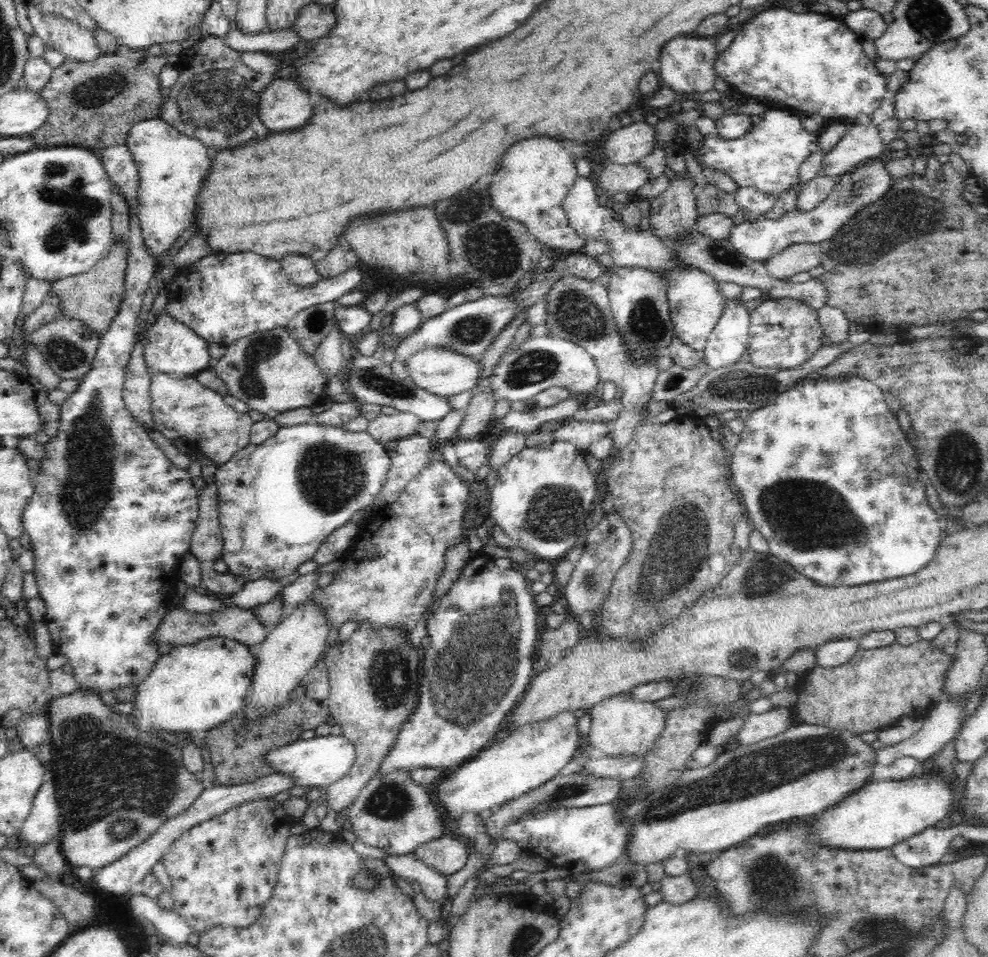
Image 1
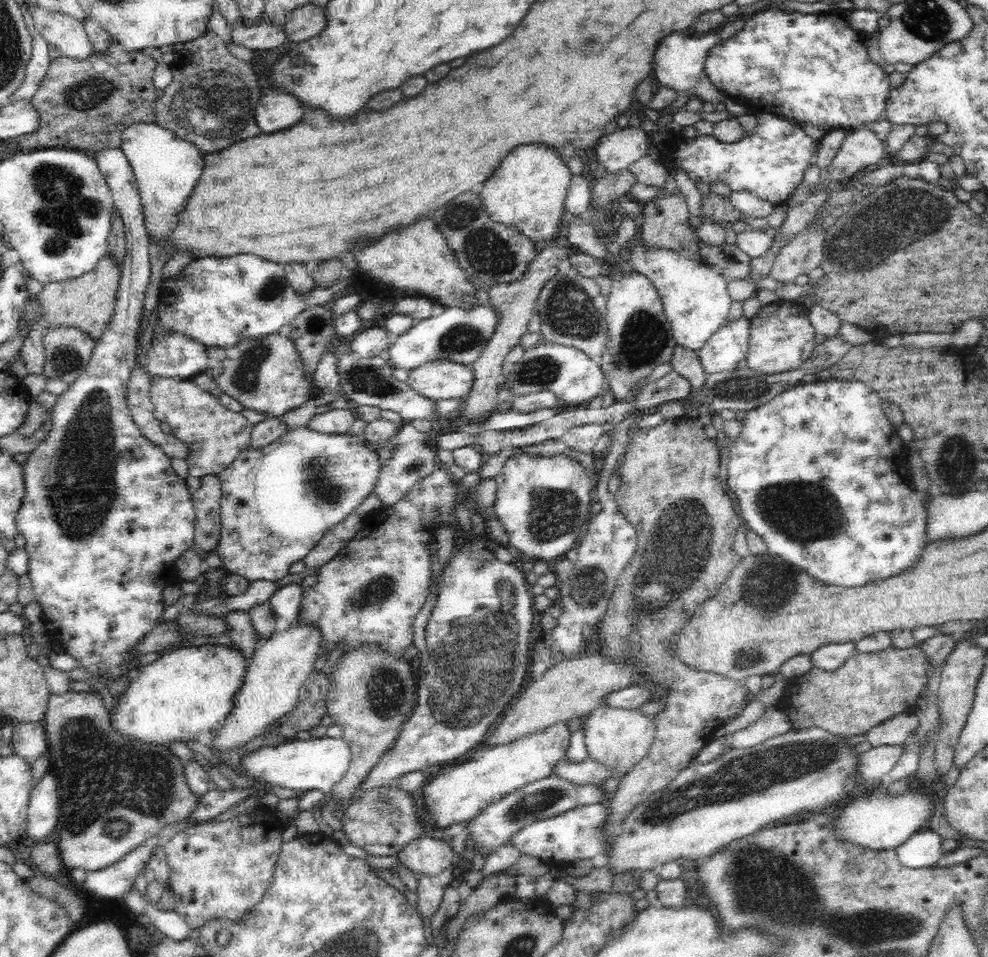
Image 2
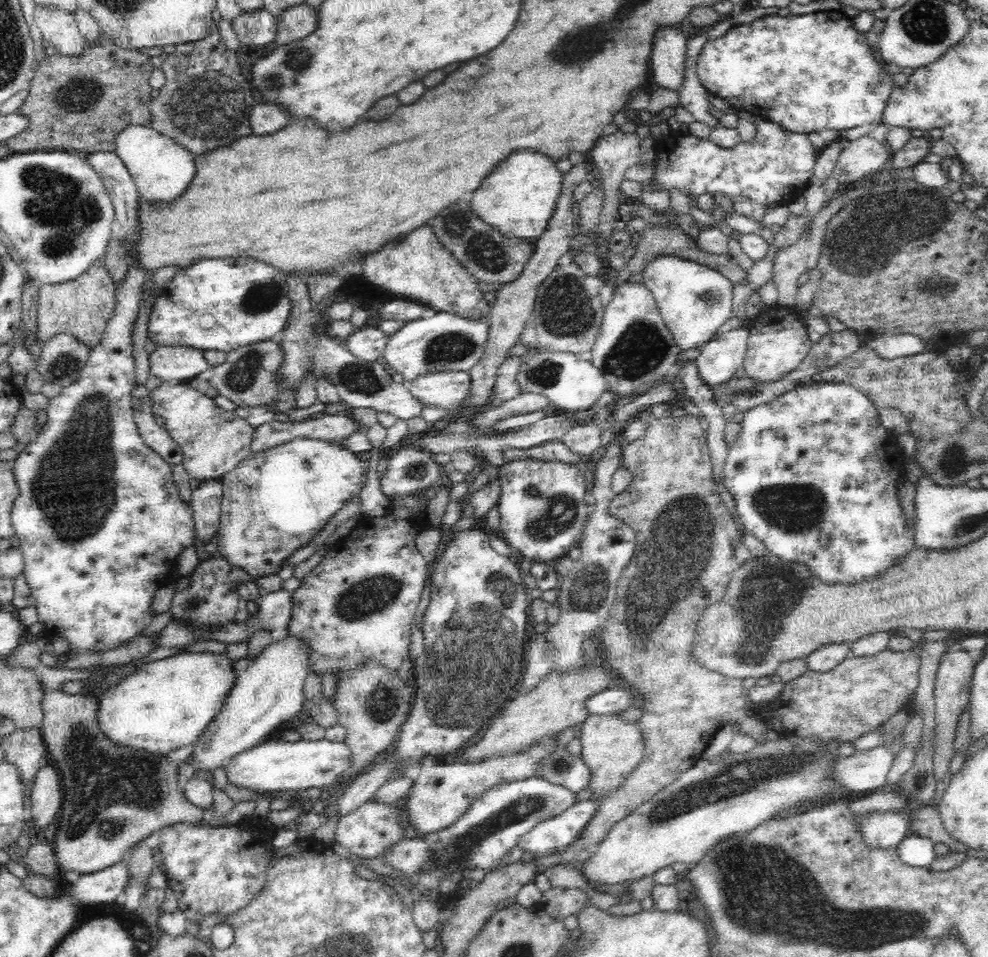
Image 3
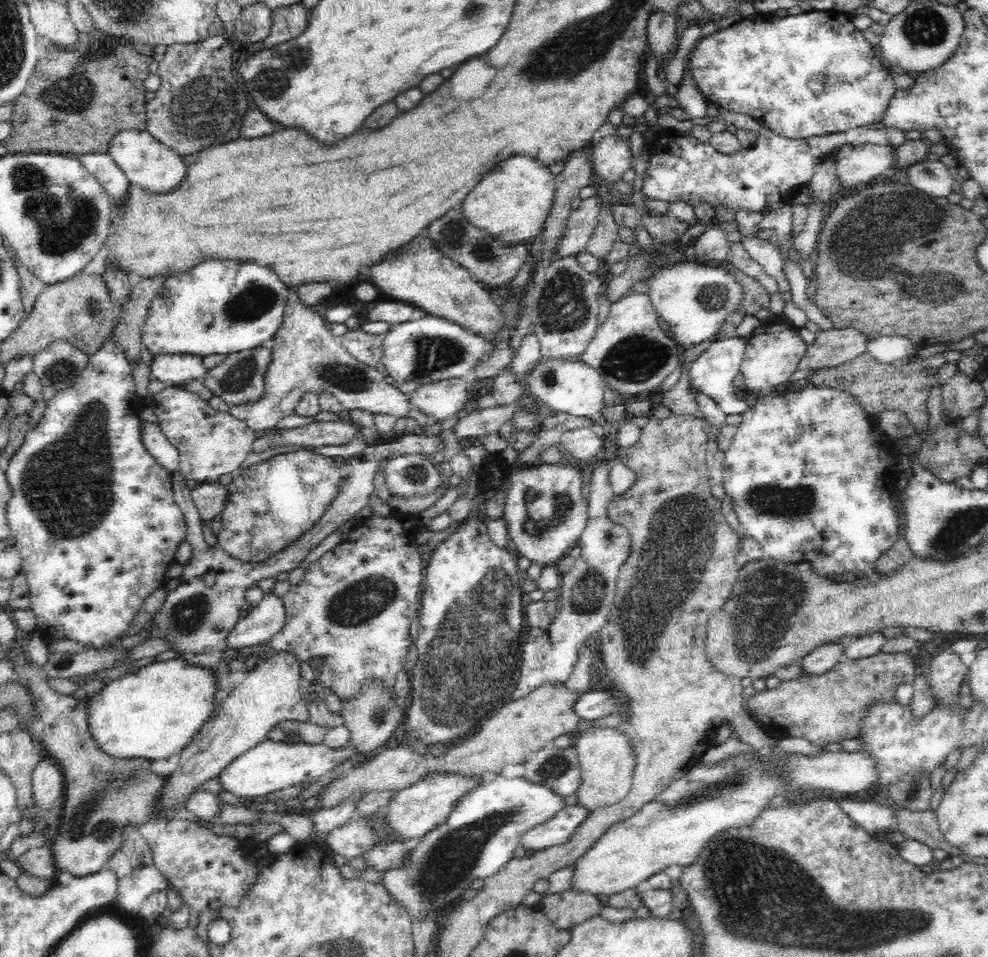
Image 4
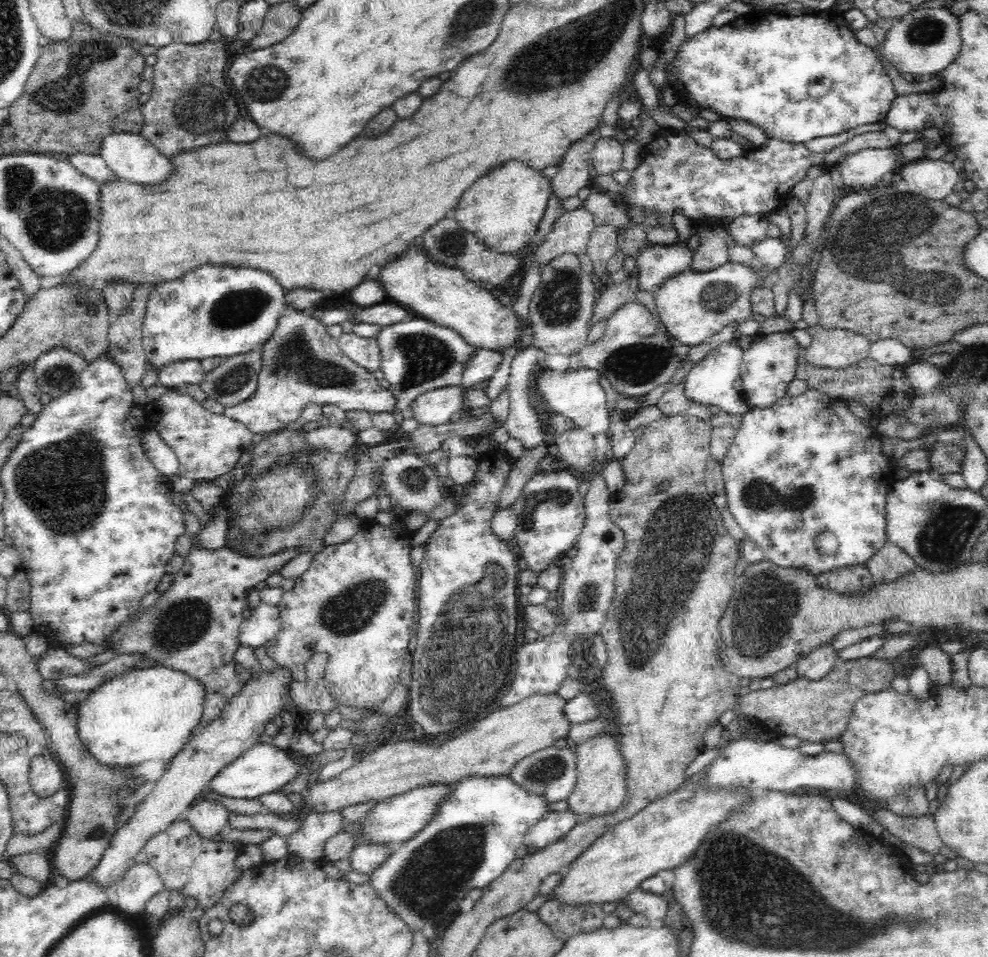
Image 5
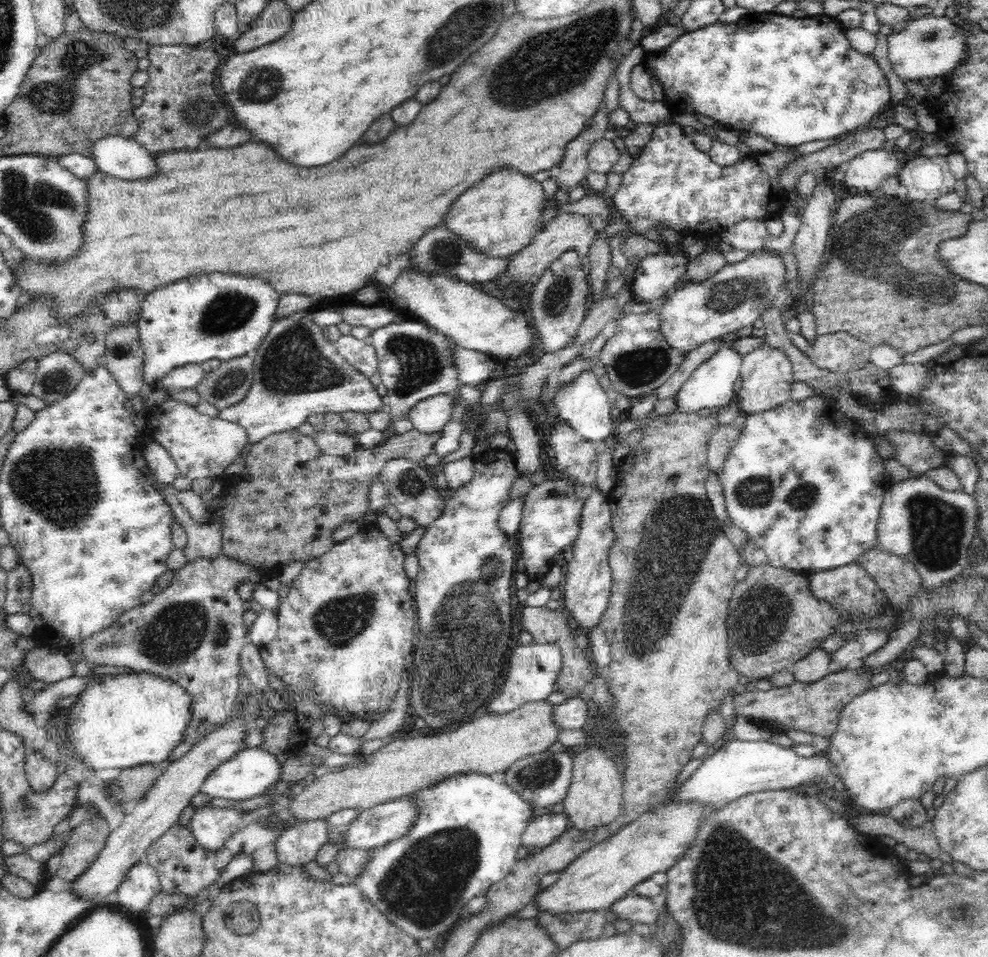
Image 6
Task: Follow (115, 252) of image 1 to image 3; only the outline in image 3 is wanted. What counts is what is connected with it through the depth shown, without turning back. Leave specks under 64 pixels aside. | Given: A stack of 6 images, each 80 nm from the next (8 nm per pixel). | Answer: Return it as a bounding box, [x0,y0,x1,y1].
[33,261,117,348]

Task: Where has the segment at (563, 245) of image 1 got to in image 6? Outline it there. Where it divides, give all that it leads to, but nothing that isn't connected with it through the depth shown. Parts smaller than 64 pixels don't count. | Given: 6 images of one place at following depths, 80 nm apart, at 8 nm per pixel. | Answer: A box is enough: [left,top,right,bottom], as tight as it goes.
[442,168,546,258]

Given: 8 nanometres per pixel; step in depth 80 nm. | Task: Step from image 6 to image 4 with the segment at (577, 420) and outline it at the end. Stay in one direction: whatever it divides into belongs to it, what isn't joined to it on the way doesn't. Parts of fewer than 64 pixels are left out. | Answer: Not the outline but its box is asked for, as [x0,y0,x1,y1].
[522,358,607,426]

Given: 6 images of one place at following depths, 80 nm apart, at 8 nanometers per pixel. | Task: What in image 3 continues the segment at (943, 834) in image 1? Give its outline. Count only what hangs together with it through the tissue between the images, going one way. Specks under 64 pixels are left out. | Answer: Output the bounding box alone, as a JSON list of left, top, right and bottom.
[896,836,938,868]

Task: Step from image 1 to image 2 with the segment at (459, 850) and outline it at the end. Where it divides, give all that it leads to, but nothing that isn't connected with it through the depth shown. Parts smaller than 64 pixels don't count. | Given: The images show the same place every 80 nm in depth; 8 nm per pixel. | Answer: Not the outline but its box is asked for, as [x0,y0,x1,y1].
[395,837,460,876]

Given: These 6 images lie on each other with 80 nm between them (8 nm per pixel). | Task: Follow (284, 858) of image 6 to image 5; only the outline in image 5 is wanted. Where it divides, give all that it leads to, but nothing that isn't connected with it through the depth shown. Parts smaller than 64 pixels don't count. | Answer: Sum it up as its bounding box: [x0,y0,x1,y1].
[287,809,346,860]

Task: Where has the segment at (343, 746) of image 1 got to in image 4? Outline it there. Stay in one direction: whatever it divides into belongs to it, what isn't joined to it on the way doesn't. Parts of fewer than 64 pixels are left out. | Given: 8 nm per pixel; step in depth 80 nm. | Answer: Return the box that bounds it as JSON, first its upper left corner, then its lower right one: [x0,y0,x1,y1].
[218,739,356,798]

